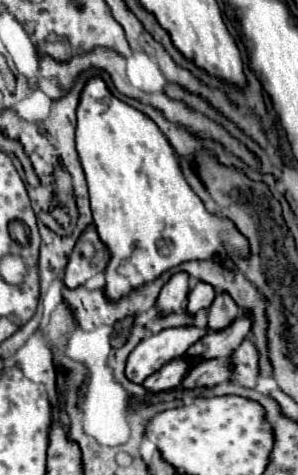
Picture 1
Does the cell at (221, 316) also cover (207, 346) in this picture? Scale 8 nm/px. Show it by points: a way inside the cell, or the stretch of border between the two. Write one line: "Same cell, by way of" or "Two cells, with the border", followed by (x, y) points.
Two cells, with the border (207, 330), (223, 331), (226, 327), (230, 327), (239, 317)

